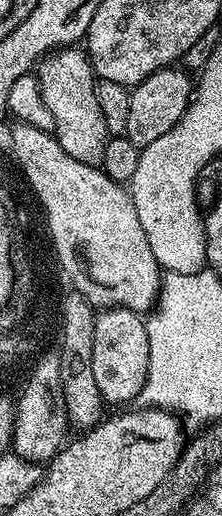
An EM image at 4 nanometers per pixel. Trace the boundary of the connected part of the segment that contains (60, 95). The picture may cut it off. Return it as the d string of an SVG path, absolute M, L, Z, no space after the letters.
M74 45L55 50L39 62L36 78L44 105L48 105L48 113L52 113L52 134L60 141L60 149L64 149L68 157L84 161L84 165L99 166L104 157L108 132L104 113L100 113L100 101L96 101L98 83L94 68L90 66L90 56Z

